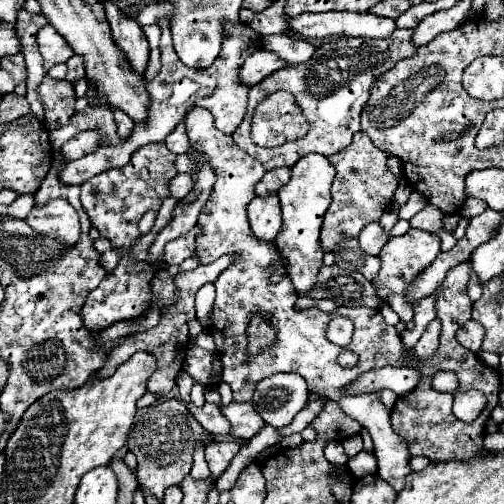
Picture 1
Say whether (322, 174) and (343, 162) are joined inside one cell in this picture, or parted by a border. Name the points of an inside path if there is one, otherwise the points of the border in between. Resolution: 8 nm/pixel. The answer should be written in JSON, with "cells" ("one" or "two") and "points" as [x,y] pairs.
{"cells":"two","points":[[325,251],[320,242],[320,232],[325,213],[332,201],[332,184],[336,177],[336,169],[329,163],[328,158]]}

